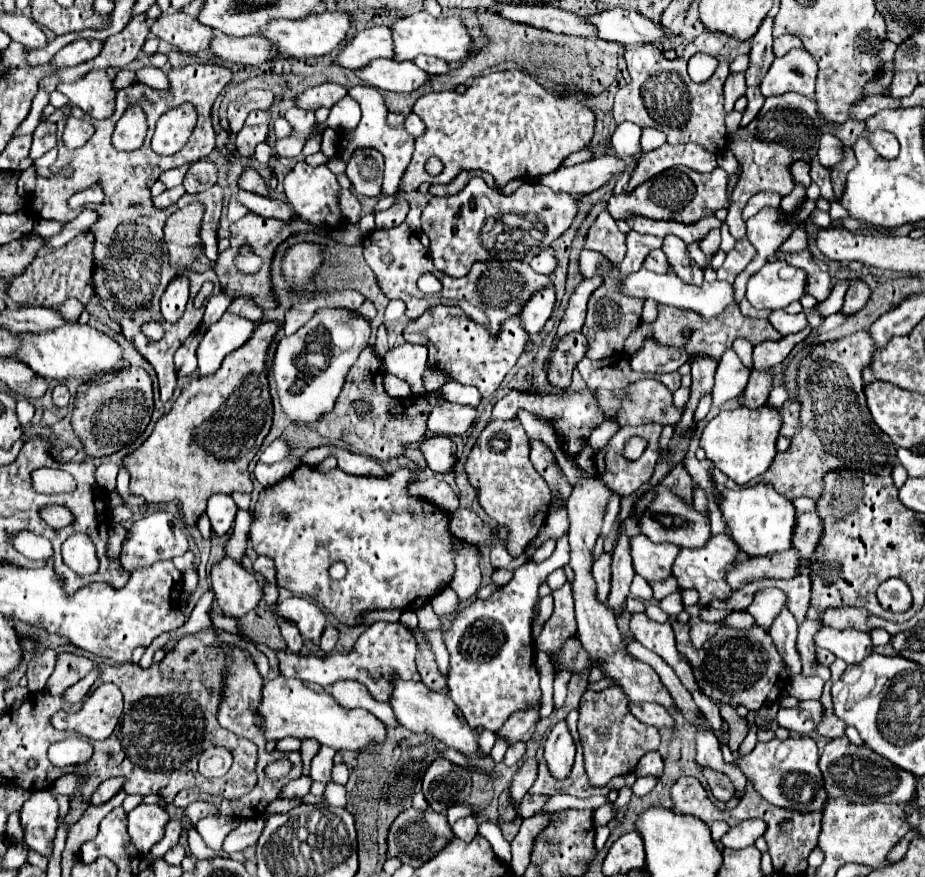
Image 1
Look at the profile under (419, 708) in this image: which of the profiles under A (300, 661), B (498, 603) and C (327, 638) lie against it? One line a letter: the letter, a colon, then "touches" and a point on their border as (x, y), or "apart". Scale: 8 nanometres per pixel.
A: touches (400, 678)
B: touches (460, 713)
C: apart

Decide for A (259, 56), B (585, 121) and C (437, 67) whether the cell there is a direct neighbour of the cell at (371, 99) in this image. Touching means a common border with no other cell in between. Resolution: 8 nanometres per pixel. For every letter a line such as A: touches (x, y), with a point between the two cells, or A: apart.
A: apart
B: touches (407, 166)
C: apart

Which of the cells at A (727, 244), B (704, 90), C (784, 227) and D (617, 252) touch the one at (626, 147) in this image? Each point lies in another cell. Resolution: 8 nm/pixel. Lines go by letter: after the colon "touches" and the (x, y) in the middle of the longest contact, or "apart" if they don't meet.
A: apart
B: touches (632, 122)
C: apart
D: apart

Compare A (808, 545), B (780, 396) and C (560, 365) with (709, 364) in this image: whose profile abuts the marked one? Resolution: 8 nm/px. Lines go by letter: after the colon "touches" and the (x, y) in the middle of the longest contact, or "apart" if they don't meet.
A: apart
B: apart
C: apart

